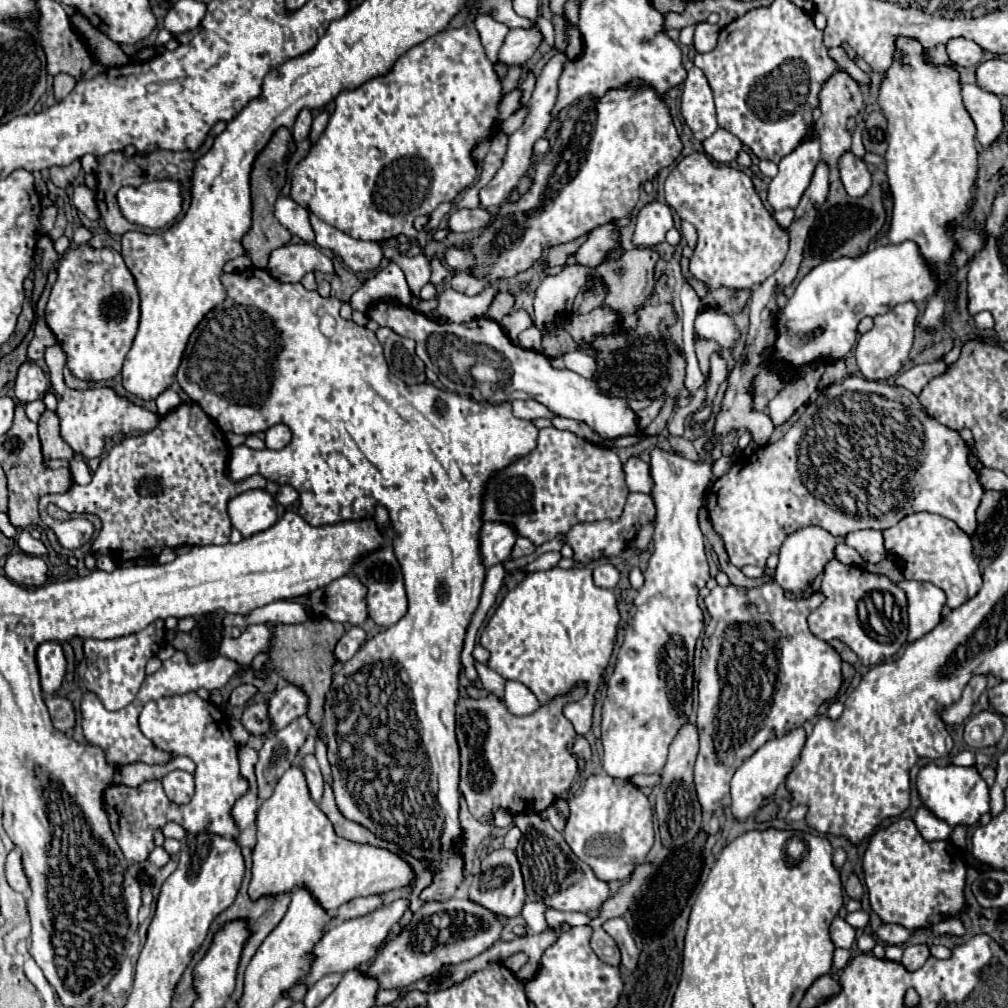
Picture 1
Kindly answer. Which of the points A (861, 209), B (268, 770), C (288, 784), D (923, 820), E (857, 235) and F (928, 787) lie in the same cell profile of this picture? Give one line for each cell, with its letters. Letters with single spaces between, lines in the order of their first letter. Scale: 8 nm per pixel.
A E
B
C
D
F

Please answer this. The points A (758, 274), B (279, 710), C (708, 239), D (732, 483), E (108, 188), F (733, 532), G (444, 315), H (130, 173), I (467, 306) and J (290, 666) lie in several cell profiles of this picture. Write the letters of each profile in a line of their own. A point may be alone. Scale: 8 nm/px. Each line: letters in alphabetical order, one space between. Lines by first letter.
A C
B
D F
E H
G I
J

